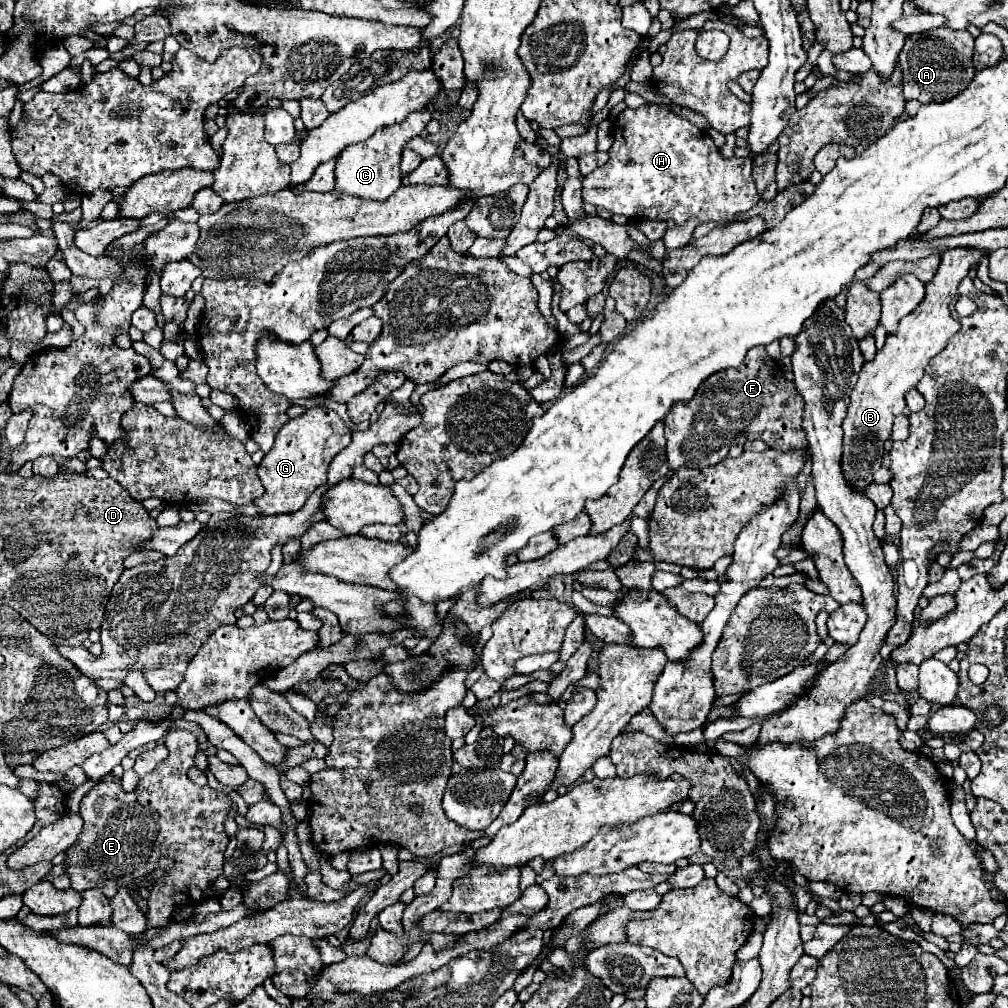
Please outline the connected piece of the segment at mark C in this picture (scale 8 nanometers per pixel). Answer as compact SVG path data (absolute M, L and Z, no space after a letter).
M428 110L414 112L402 124L382 128L376 134L372 134L368 140L344 148L336 162L336 188L334 190L342 192L342 194L364 198L364 200L378 200L378 202L386 200L402 184L400 154L404 150L404 144L410 138L418 136L430 120L432 120L432 114Z

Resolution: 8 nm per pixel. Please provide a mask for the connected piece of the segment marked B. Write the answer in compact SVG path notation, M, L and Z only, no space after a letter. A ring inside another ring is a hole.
M950 248L940 254L940 266L934 278L926 284L926 296L914 312L904 316L898 324L898 332L888 334L886 344L876 352L876 358L864 362L860 378L852 390L848 414L842 422L844 430L844 456L842 470L846 480L856 488L864 490L872 482L872 470L882 466L884 442L890 438L894 418L906 408L904 396L916 388L922 372L932 356L936 356L946 342L960 330L960 322L952 316L950 304L958 300L958 284L968 276L970 268L980 264L990 250L980 248Z

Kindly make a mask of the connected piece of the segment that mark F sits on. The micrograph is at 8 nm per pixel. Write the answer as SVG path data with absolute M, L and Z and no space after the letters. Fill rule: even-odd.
M764 346L750 348L746 354L746 360L742 362L742 368L726 368L726 372L716 372L714 376L706 378L706 384L698 388L694 394L694 400L690 404L674 404L670 410L670 418L664 420L666 440L668 440L668 464L670 470L678 470L682 466L690 468L704 468L714 466L722 462L734 444L744 444L748 440L762 440L770 448L778 450L794 450L794 448L806 448L806 436L800 426L802 418L802 398L794 390L794 384L784 378L782 368L778 362L774 362Z

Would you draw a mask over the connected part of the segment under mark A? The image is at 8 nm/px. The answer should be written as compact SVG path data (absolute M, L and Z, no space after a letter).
M932 28L930 32L908 36L904 42L904 48L898 56L898 64L902 68L902 90L906 100L918 100L920 104L932 104L932 102L946 102L958 96L976 76L976 70L972 66L972 50L974 50L974 38L968 30L950 30L950 28Z

